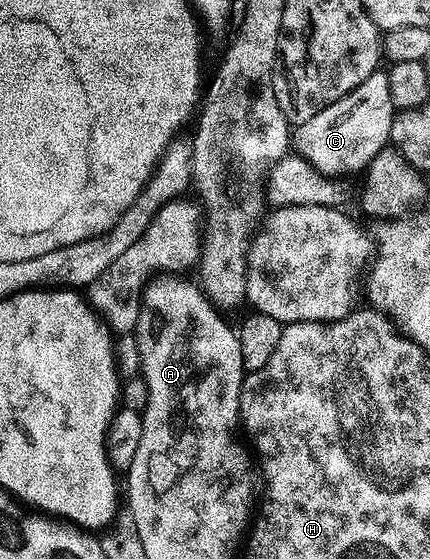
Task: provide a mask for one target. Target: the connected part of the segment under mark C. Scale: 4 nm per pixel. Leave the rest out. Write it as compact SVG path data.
M377 72L346 96L336 98L334 104L322 108L306 124L295 127L290 142L295 153L306 159L318 172L333 180L343 174L356 174L368 169L370 160L389 145L394 107L390 100L390 84L387 73Z

